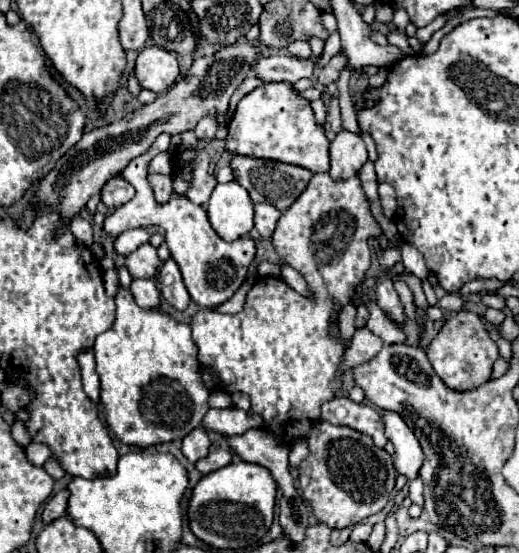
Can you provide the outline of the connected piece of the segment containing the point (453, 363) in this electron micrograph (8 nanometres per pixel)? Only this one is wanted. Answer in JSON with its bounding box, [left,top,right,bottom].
[427,312,499,390]

